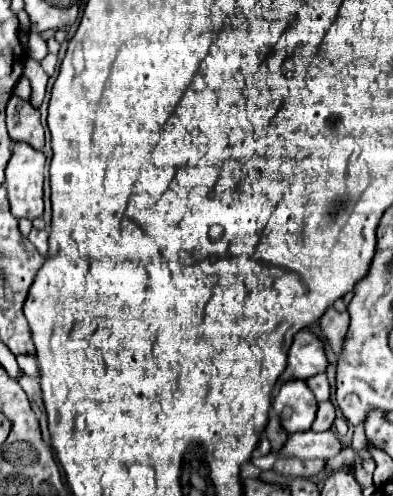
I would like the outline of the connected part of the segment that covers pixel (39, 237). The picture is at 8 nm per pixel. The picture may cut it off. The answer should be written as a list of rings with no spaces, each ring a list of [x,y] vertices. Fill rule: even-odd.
[[[32,228],[32,232],[28,234],[28,238],[38,248],[38,252],[44,256],[46,250],[48,250],[48,232],[46,230],[34,230]]]

